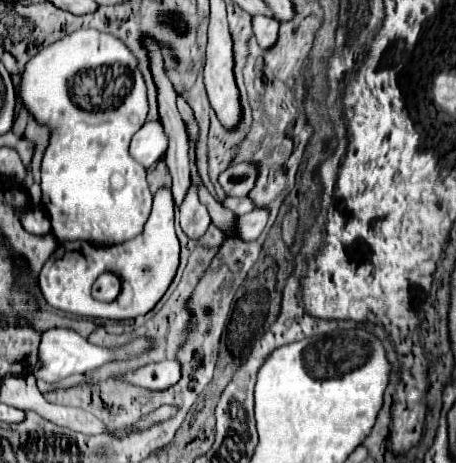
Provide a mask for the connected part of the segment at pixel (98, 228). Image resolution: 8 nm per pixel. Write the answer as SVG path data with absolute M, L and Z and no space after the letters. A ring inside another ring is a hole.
M86 28L40 50L26 64L20 78L22 102L40 124L52 128L50 146L42 160L42 206L50 216L54 238L60 244L74 240L118 244L138 236L150 216L152 194L146 184L146 170L128 154L130 138L142 128L148 114L146 84L136 56L120 38ZM114 172L120 172L126 178L126 186L120 192L110 188L110 176Z

